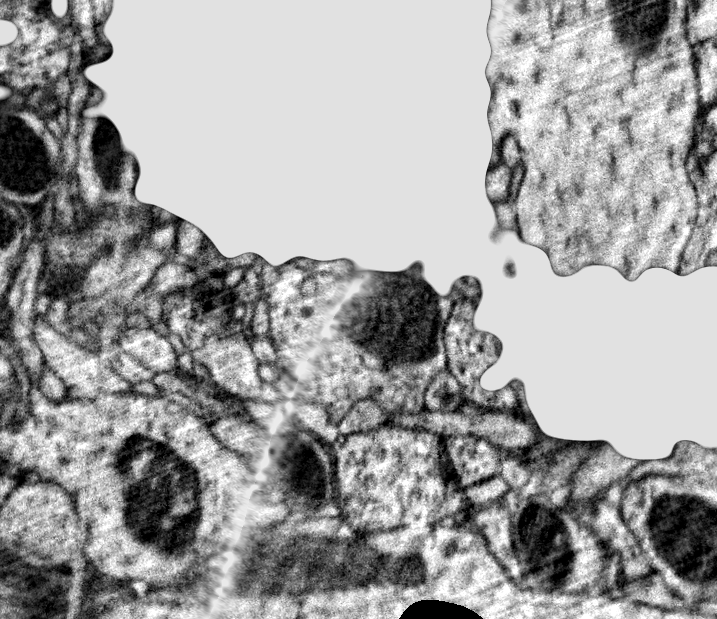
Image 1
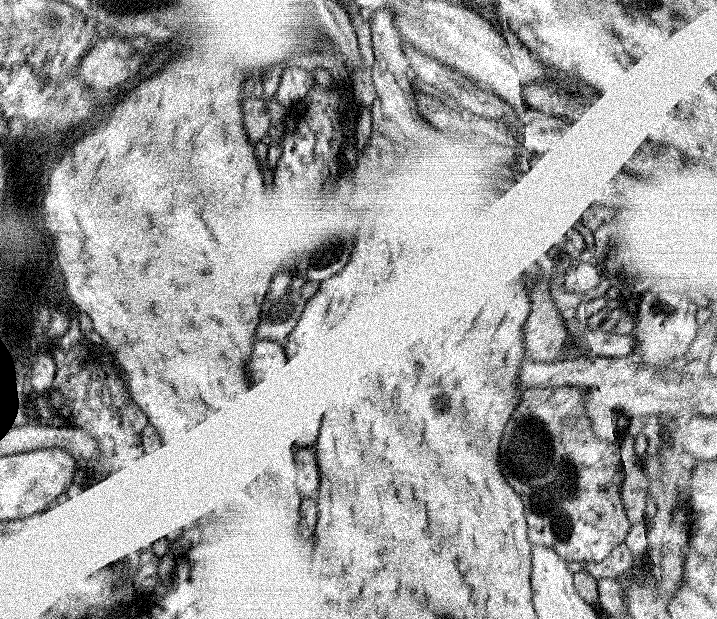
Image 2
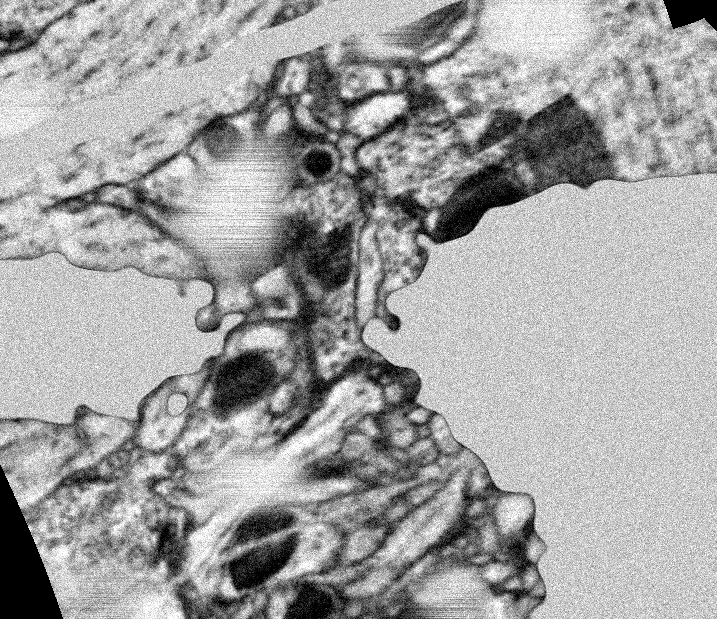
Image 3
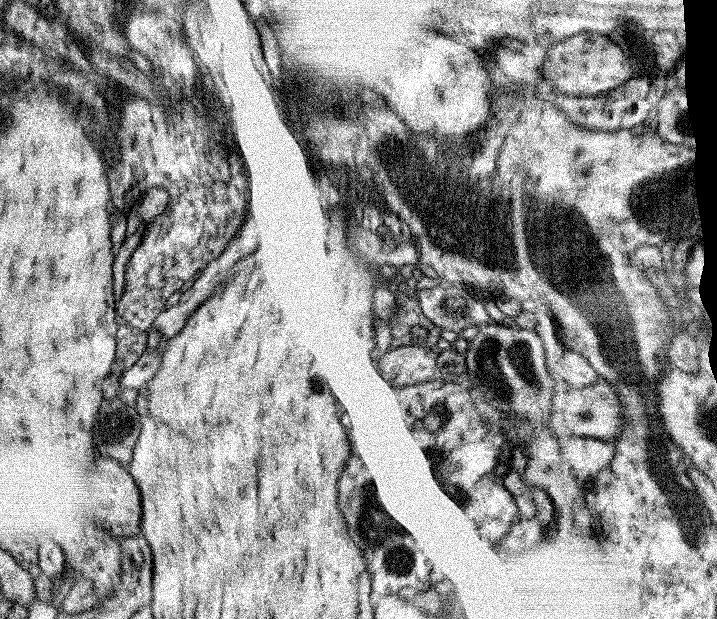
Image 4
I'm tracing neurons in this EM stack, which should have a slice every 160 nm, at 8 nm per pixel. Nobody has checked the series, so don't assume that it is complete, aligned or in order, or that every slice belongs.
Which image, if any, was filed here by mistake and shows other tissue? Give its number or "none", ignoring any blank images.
none

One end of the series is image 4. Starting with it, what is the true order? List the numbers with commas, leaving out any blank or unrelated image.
4, 2, 3, 1

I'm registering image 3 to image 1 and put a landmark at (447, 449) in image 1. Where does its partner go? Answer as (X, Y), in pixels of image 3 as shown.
(366, 126)

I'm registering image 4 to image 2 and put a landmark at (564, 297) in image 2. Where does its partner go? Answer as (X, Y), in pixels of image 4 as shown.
(384, 318)

